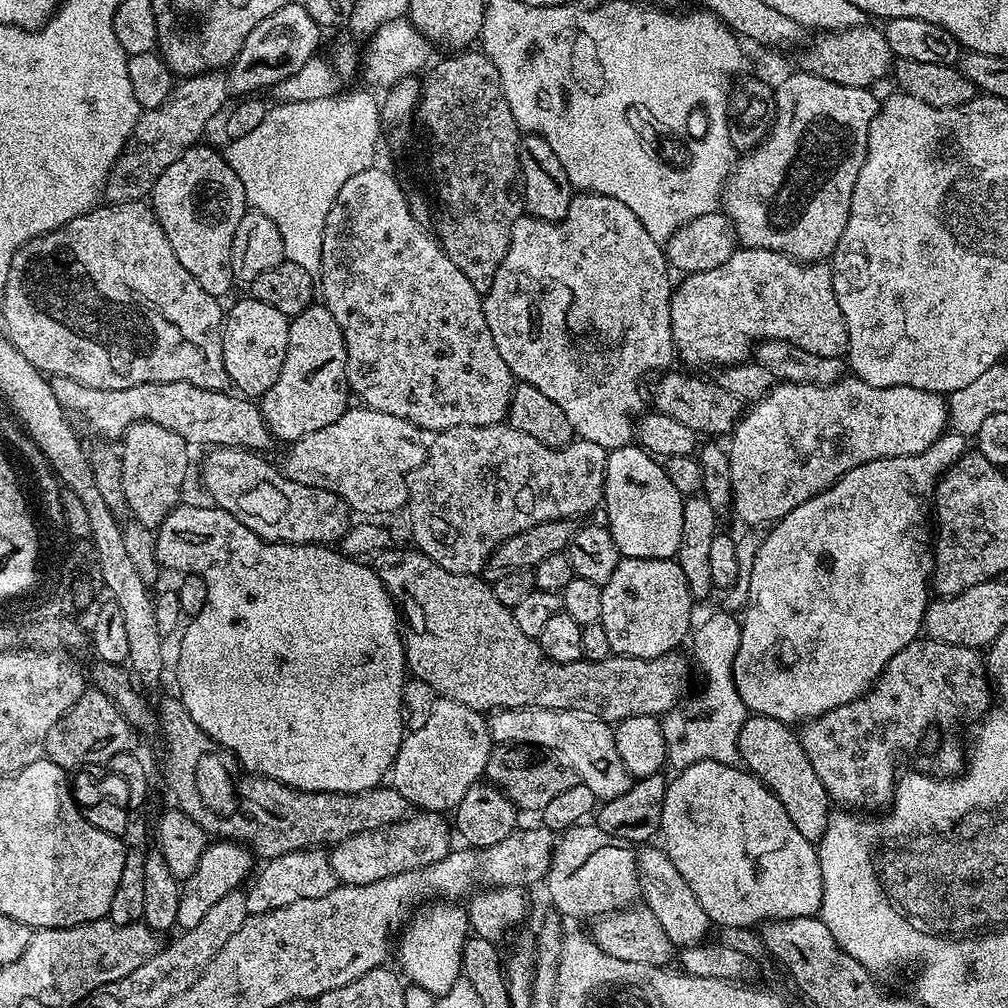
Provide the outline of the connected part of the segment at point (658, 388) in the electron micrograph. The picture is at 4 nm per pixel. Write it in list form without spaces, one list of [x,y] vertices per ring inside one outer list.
[[[668,370],[655,377],[656,385],[650,388],[650,400],[654,403],[655,411],[666,414],[676,421],[682,422],[682,426],[690,426],[690,430],[697,434],[703,434],[708,438],[720,438],[720,435],[731,433],[740,417],[746,411],[745,401],[734,398],[734,394],[726,394],[722,386],[718,386],[715,379],[699,380],[699,375],[689,374],[687,371],[676,372]]]

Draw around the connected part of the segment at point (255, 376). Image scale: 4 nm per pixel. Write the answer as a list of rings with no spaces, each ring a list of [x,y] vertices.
[[[255,298],[240,300],[227,309],[222,334],[222,358],[231,387],[245,398],[263,398],[278,382],[282,362],[288,353],[288,321],[290,319],[274,306]]]

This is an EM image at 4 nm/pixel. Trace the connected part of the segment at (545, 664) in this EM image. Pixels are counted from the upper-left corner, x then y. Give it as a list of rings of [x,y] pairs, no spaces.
[[[389,546],[375,553],[374,567],[382,586],[388,591],[389,596],[392,597],[397,605],[402,606],[402,620],[406,625],[402,632],[402,639],[404,641],[404,663],[407,671],[415,679],[426,682],[426,686],[430,686],[436,691],[437,697],[462,702],[479,713],[483,713],[484,708],[488,708],[487,710],[499,710],[501,708],[557,708],[558,710],[585,712],[587,716],[597,716],[600,720],[609,722],[619,722],[631,716],[655,716],[660,718],[682,700],[683,692],[688,688],[688,660],[683,656],[683,651],[677,650],[666,654],[658,654],[658,658],[630,658],[629,656],[613,654],[606,657],[605,660],[582,659],[569,664],[559,664],[550,658],[546,658],[546,654],[540,649],[539,643],[533,637],[522,634],[522,630],[518,630],[518,622],[514,622],[511,608],[502,606],[502,602],[498,602],[498,598],[494,598],[489,581],[479,575],[450,574],[446,570],[442,570],[442,566],[438,566],[438,562],[426,558],[426,554],[422,554],[418,550],[411,551],[407,552],[404,548]]]

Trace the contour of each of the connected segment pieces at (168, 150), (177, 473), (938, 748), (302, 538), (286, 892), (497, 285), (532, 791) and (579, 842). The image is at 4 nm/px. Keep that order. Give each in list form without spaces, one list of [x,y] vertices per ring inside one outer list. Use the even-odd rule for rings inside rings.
[[[223,71],[209,72],[181,79],[173,87],[170,102],[156,109],[141,111],[127,146],[108,174],[108,183],[103,190],[107,203],[128,204],[132,200],[151,197],[154,182],[162,178],[162,170],[178,162],[178,158],[182,158],[188,148],[201,143],[203,136],[200,135],[207,130],[208,123],[216,115],[219,117],[225,111],[229,100],[227,75]]]
[[[149,420],[130,426],[122,437],[122,484],[126,502],[134,519],[142,526],[156,530],[160,523],[181,503],[180,491],[188,476],[188,452],[190,445],[174,430],[158,426]]]
[[[918,638],[910,646],[898,650],[894,658],[890,658],[890,662],[884,667],[884,673],[867,692],[807,721],[801,727],[804,729],[799,729],[798,735],[806,757],[810,758],[815,773],[822,780],[822,786],[831,799],[837,805],[864,810],[860,808],[866,807],[872,796],[887,801],[893,795],[898,779],[896,759],[903,752],[916,752],[919,748],[924,748],[925,754],[932,756],[932,764],[937,768],[933,769],[937,773],[957,773],[965,763],[965,753],[952,740],[944,740],[940,744],[940,732],[950,731],[959,720],[964,720],[967,716],[983,717],[993,700],[994,692],[990,687],[986,660],[977,649]]]
[[[216,446],[209,452],[204,460],[204,488],[212,499],[209,501],[238,518],[254,534],[278,544],[332,546],[343,541],[354,516],[338,494],[286,478],[279,467],[271,468],[263,455],[251,450]]]
[[[323,847],[294,850],[290,854],[282,854],[278,858],[267,861],[263,867],[261,872],[259,869],[255,873],[251,881],[252,886],[249,889],[247,887],[246,890],[245,902],[250,916],[281,908],[302,898],[322,898],[322,894],[330,894],[330,890],[338,887],[332,861]]]
[[[580,192],[573,195],[566,218],[553,222],[522,214],[514,222],[510,230],[510,246],[498,266],[498,274],[494,274],[494,282],[482,296],[486,326],[490,326],[494,346],[498,346],[498,354],[502,354],[502,362],[510,366],[513,377],[519,383],[535,386],[537,390],[542,390],[542,394],[546,394],[546,398],[558,402],[558,406],[562,406],[566,413],[566,418],[570,418],[572,431],[579,439],[598,442],[598,446],[609,450],[625,448],[627,444],[633,443],[638,417],[646,408],[646,392],[645,389],[644,392],[640,389],[644,376],[651,377],[673,367],[670,302],[674,284],[673,281],[668,281],[668,272],[670,273],[670,265],[665,249],[654,242],[650,234],[646,234],[646,226],[642,226],[642,222],[634,218],[634,210],[630,210],[630,206],[622,206],[622,202],[595,192]]]
[[[502,744],[493,747],[488,759],[487,779],[501,788],[512,799],[521,813],[543,813],[544,807],[562,790],[570,790],[577,784],[574,770],[570,770],[559,758],[535,744]]]
[[[594,822],[561,831],[546,877],[548,896],[561,917],[588,920],[609,916],[619,908],[631,908],[640,896],[640,874],[636,870],[637,849],[622,838],[608,836]]]

